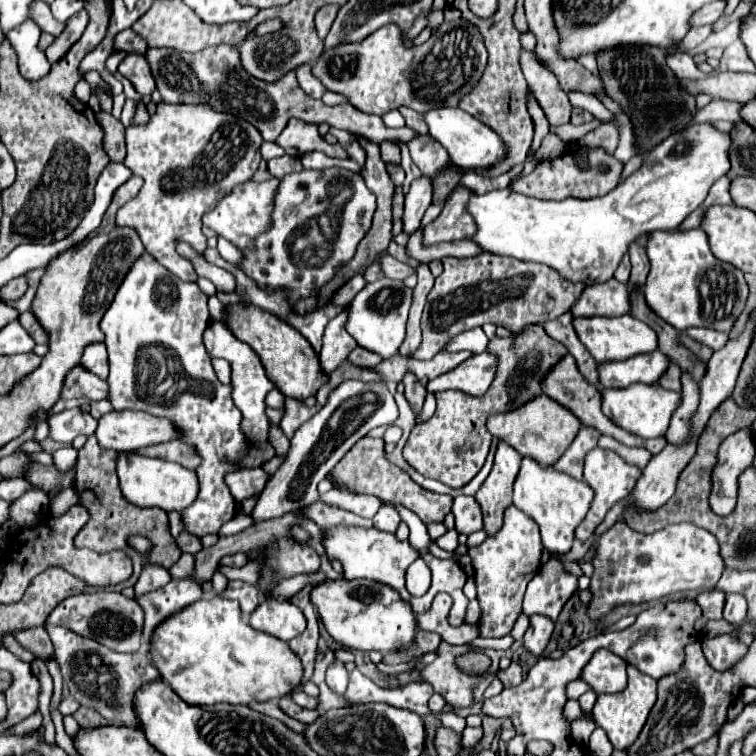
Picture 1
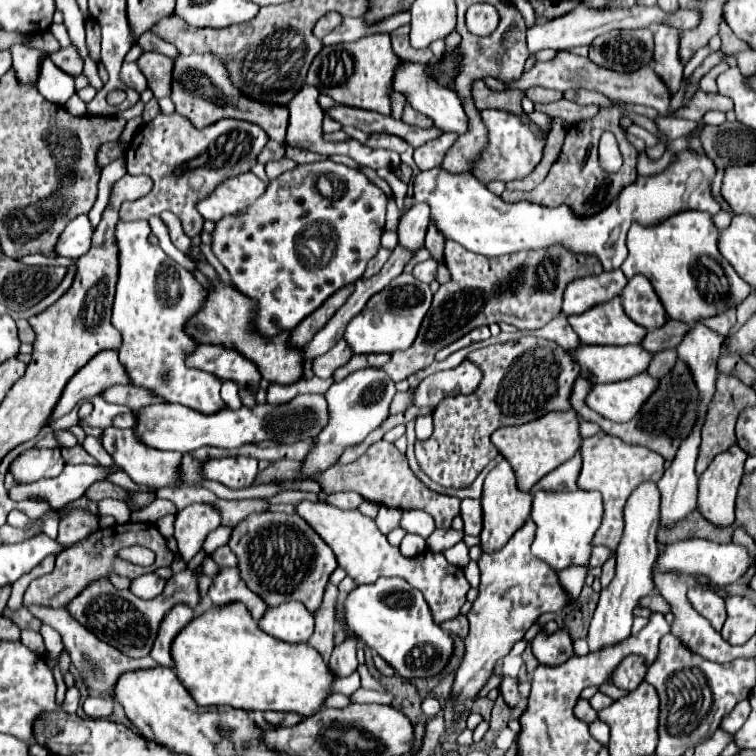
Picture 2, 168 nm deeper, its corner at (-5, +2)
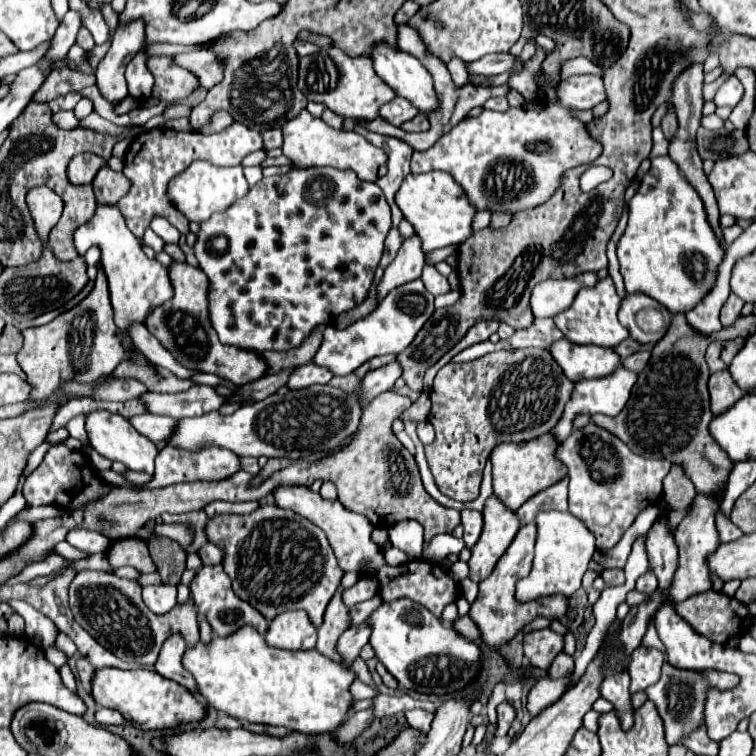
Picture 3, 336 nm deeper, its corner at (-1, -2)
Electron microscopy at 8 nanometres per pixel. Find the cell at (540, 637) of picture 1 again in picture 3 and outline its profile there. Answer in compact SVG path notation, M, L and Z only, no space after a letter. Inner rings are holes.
M561 652L561 654L553 660L551 670L549 670L549 676L551 676L551 678L565 678L565 676L569 676L569 674L573 672L573 666L575 666L573 658L567 656L565 652Z

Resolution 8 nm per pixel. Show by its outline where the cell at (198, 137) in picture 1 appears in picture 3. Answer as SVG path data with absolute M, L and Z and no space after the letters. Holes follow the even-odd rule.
M233 122L231 126L223 128L219 134L199 134L199 132L177 132L171 128L155 128L141 132L139 136L133 138L131 148L125 156L125 168L123 174L131 180L129 192L119 200L119 210L129 226L129 230L143 240L143 232L149 226L153 216L163 216L167 218L181 234L187 234L189 220L183 220L183 216L171 206L167 200L167 184L171 178L175 178L179 172L183 172L193 160L207 160L217 166L237 166L241 160L255 152L263 150L263 140L261 134L243 126L241 122Z

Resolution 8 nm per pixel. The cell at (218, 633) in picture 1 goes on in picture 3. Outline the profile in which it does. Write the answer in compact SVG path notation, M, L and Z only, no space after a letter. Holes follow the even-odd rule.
M243 626L239 634L231 634L227 638L215 636L209 646L199 642L197 646L187 648L187 654L183 656L183 666L195 676L199 696L205 702L213 704L219 712L225 712L235 720L247 720L267 726L285 726L291 732L301 732L307 736L331 734L345 722L347 712L353 706L353 696L349 688L357 676L351 668L333 662L331 658L317 650L289 652L271 648L263 640L263 636L251 626Z

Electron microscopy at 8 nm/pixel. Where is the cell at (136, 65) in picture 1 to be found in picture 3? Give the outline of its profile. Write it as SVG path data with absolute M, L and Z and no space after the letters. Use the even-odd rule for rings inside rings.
M153 56L149 58L147 66L155 76L153 96L157 100L179 104L201 86L199 78L193 72L177 66L169 56Z

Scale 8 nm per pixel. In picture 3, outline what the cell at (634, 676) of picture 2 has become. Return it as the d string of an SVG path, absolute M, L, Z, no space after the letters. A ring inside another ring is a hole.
M639 646L629 662L631 676L631 694L641 692L655 684L661 678L661 666L665 662L665 654L657 648Z

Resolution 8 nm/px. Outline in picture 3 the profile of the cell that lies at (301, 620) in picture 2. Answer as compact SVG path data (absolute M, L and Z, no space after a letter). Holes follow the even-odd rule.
M303 610L283 612L269 624L265 640L273 648L311 650L317 644L317 628Z

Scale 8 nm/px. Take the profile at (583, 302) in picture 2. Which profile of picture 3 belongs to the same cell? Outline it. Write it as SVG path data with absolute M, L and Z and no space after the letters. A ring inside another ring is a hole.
M583 272L575 278L559 278L559 280L543 280L531 292L531 310L535 318L553 318L555 314L567 310L571 306L575 294L597 282L595 272Z

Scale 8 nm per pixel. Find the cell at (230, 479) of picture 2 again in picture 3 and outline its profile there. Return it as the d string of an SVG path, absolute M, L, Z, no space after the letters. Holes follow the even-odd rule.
M165 446L155 460L155 474L149 484L143 484L143 488L161 488L161 486L171 486L171 484L181 484L181 482L195 482L195 480L215 480L215 478L227 478L227 474L239 472L239 460L235 454L229 450L211 446L205 450L181 450L177 446Z

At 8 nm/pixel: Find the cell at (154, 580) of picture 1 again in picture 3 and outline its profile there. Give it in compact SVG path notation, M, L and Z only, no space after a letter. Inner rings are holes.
M145 586L143 588L143 602L155 614L167 614L177 602L177 588L175 586Z

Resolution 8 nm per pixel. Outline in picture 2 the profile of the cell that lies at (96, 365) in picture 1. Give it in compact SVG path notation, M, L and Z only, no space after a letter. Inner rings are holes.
M103 350L95 354L95 358L91 358L91 362L87 362L87 366L83 366L71 378L71 382L67 382L63 396L59 398L59 406L55 406L55 416L51 416L51 420L71 412L71 408L77 402L89 396L101 394L107 386L113 386L113 384L129 384L127 374L123 366L119 364L117 352Z

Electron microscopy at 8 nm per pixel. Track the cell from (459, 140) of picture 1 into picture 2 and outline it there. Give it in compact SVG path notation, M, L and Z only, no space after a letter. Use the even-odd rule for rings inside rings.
M405 60L399 66L399 70L397 70L393 86L395 86L397 92L405 94L407 102L417 112L423 112L425 116L429 116L441 132L453 132L453 134L469 132L469 118L467 118L457 94L453 90L449 90L449 88L439 88L437 82L427 74L427 66L425 64L415 64L415 62L407 62Z

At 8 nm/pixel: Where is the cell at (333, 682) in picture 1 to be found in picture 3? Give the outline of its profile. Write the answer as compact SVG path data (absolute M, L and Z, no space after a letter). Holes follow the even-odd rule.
M359 624L359 626L351 626L347 632L343 632L343 636L339 638L337 650L339 654L345 658L345 666L351 666L353 658L359 654L359 650L369 642L371 636L371 628L367 624Z

